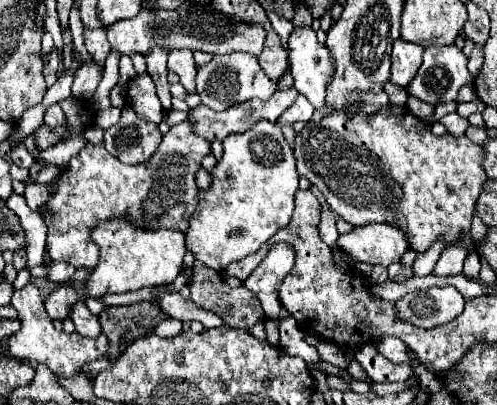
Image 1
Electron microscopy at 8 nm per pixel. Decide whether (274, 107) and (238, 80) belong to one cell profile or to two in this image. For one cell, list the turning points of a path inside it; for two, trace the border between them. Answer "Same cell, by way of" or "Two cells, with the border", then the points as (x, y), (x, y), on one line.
Two cells, with the border (201, 106), (206, 106), (220, 112), (224, 111), (224, 109), (229, 109), (232, 105), (237, 105), (250, 99), (258, 98), (267, 101), (277, 90)

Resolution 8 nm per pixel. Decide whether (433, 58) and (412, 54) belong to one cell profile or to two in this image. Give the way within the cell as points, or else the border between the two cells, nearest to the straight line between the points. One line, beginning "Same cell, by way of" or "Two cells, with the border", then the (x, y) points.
Two cells, with the border (407, 88), (407, 86), (412, 82), (412, 79), (416, 77), (418, 69), (420, 69), (420, 65), (423, 61), (423, 52), (425, 48)

